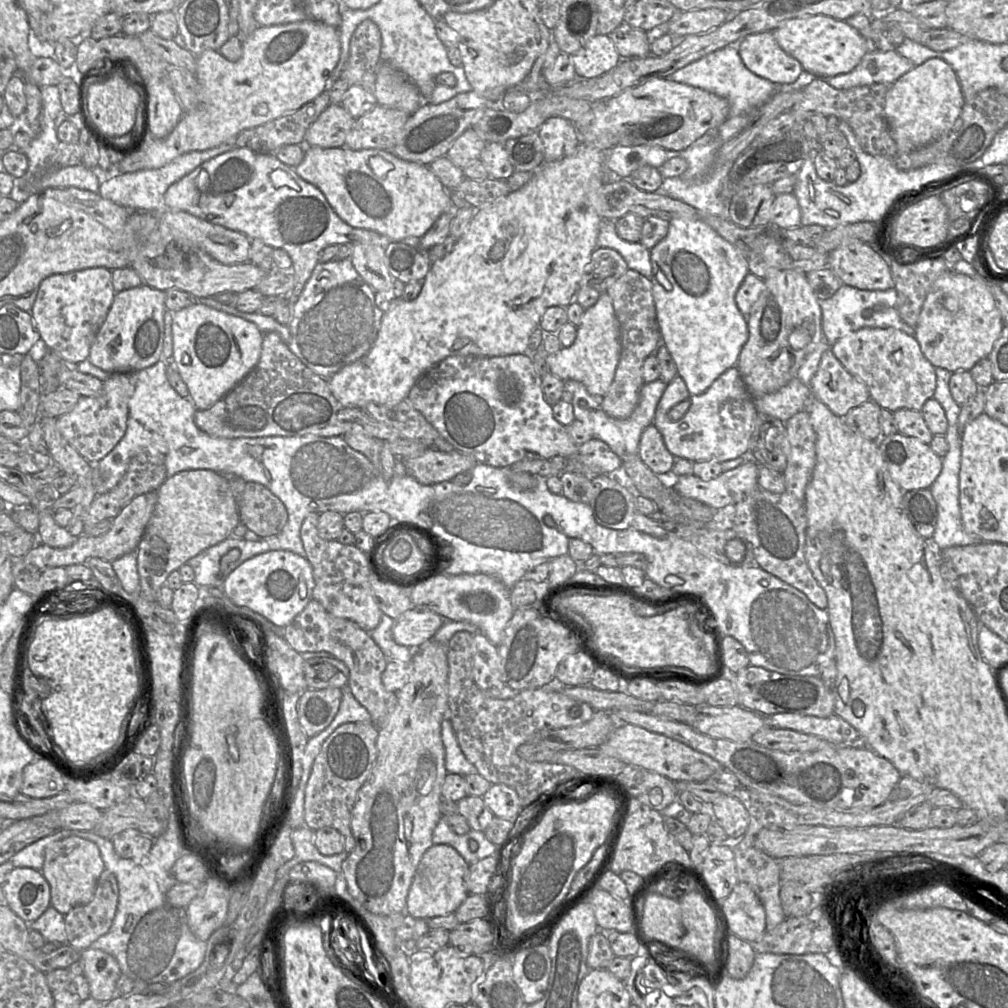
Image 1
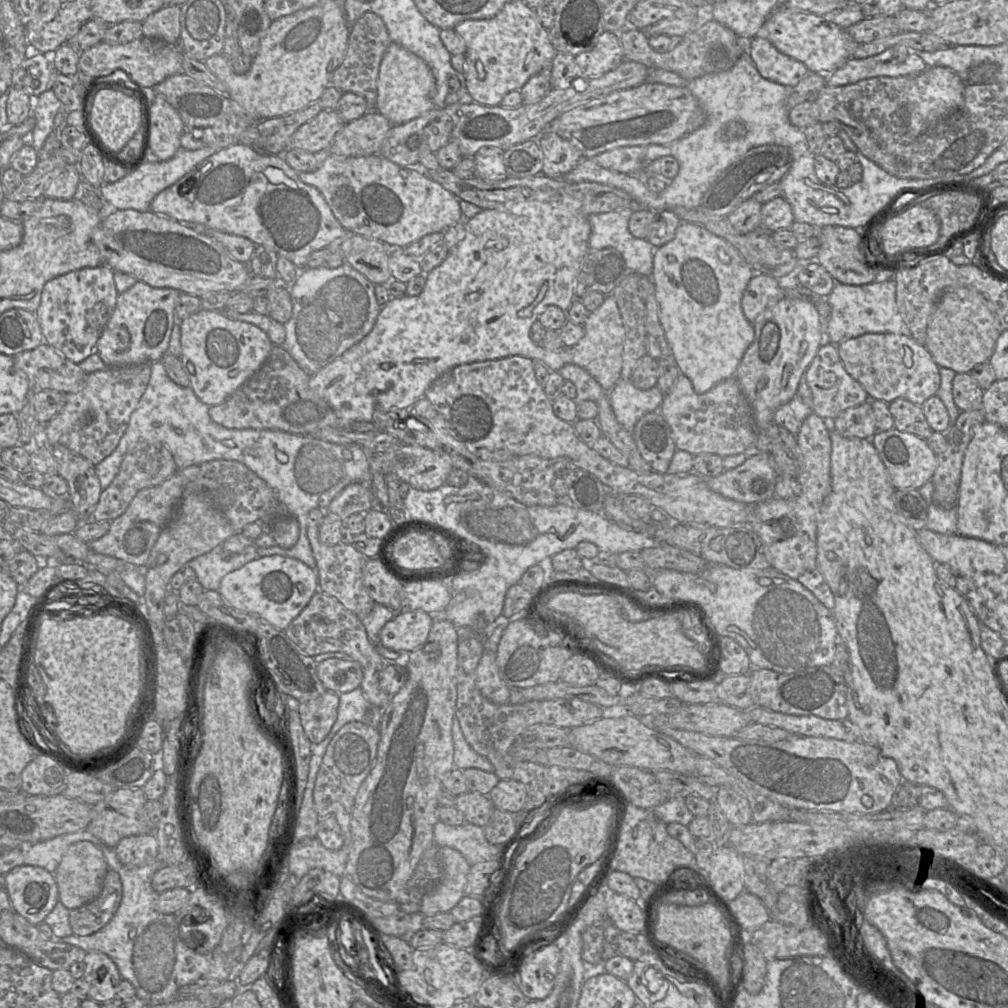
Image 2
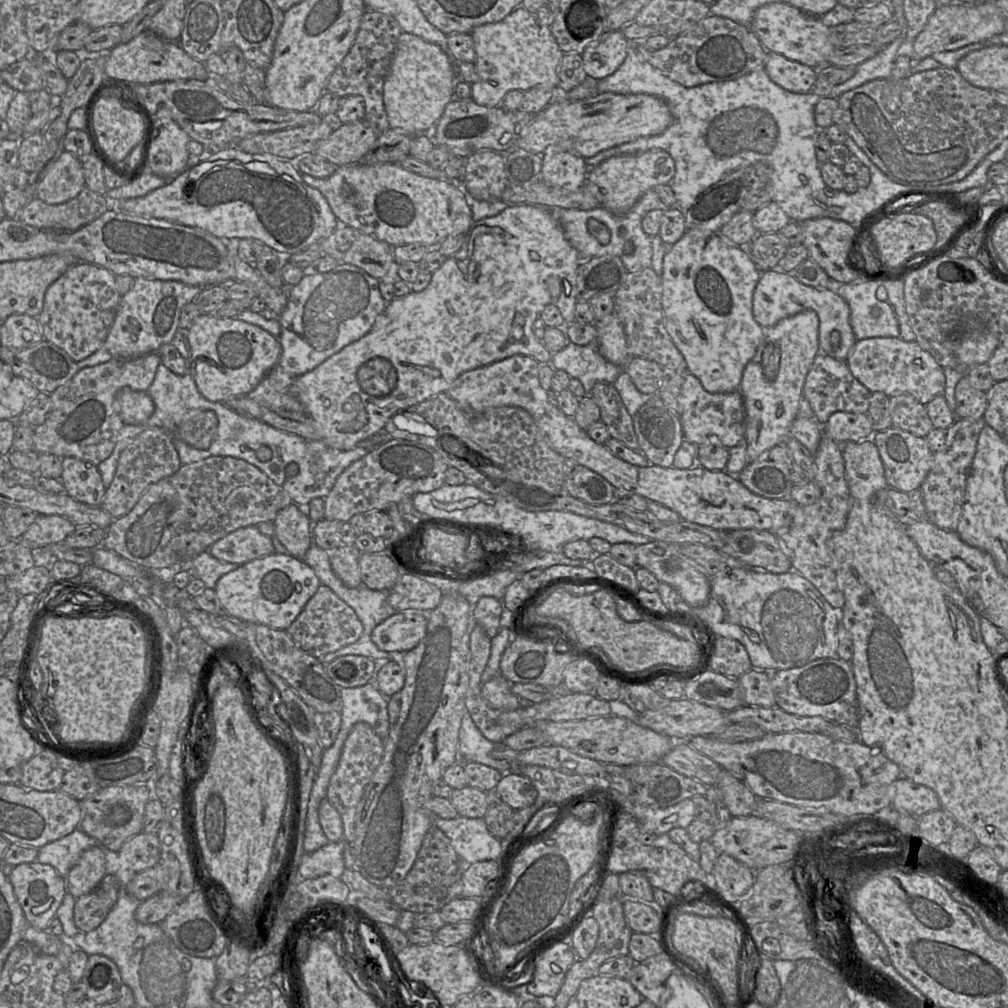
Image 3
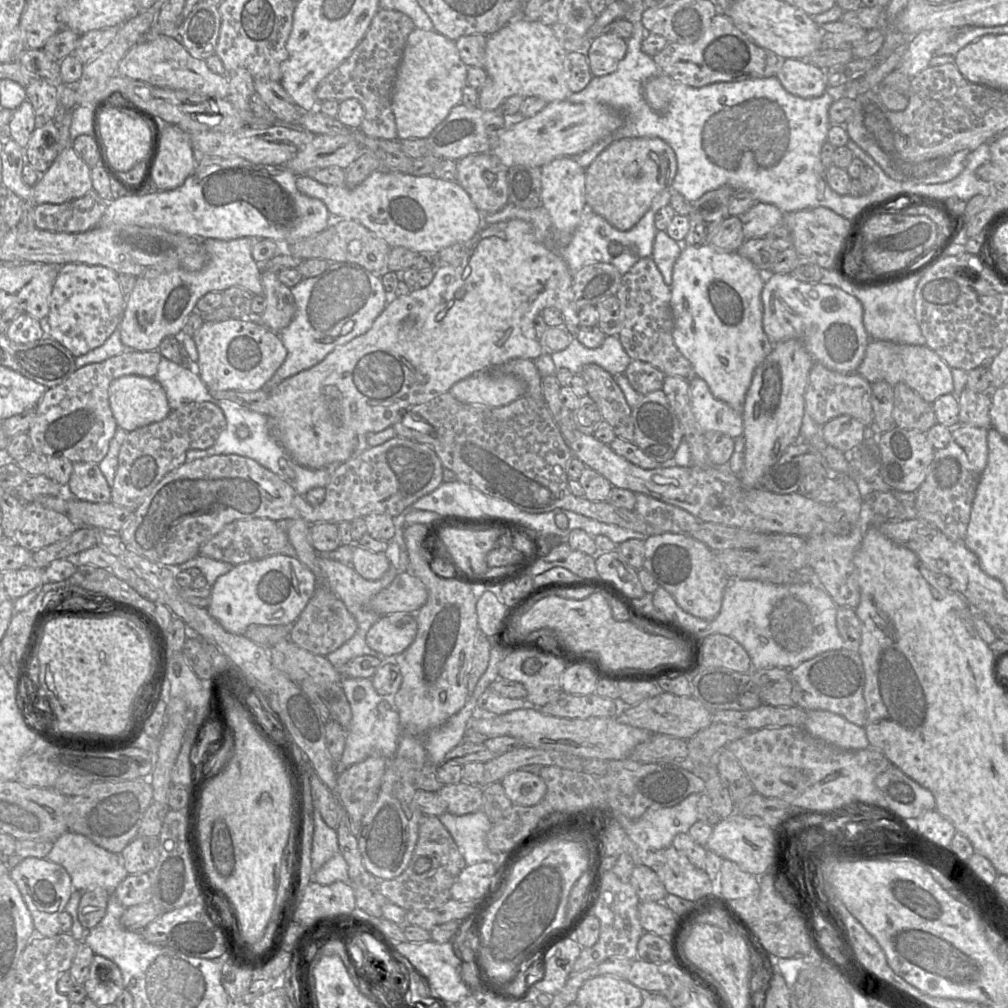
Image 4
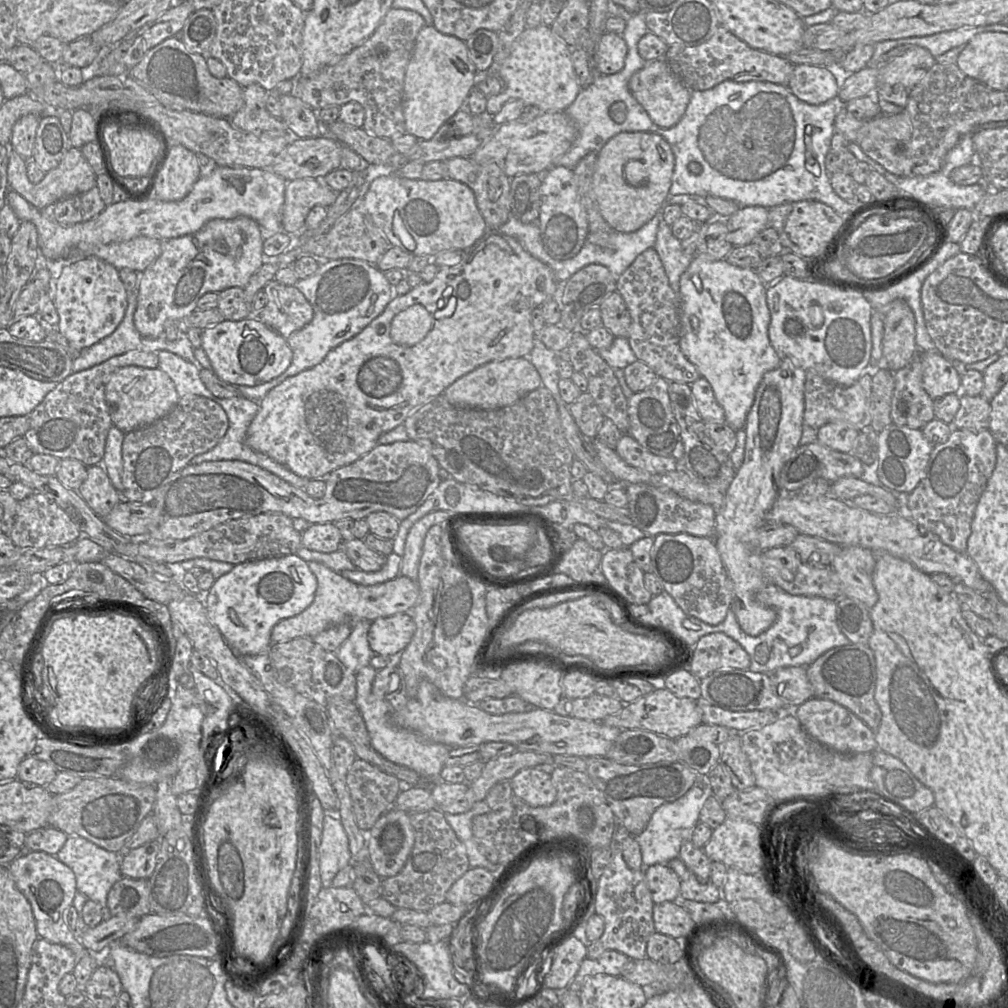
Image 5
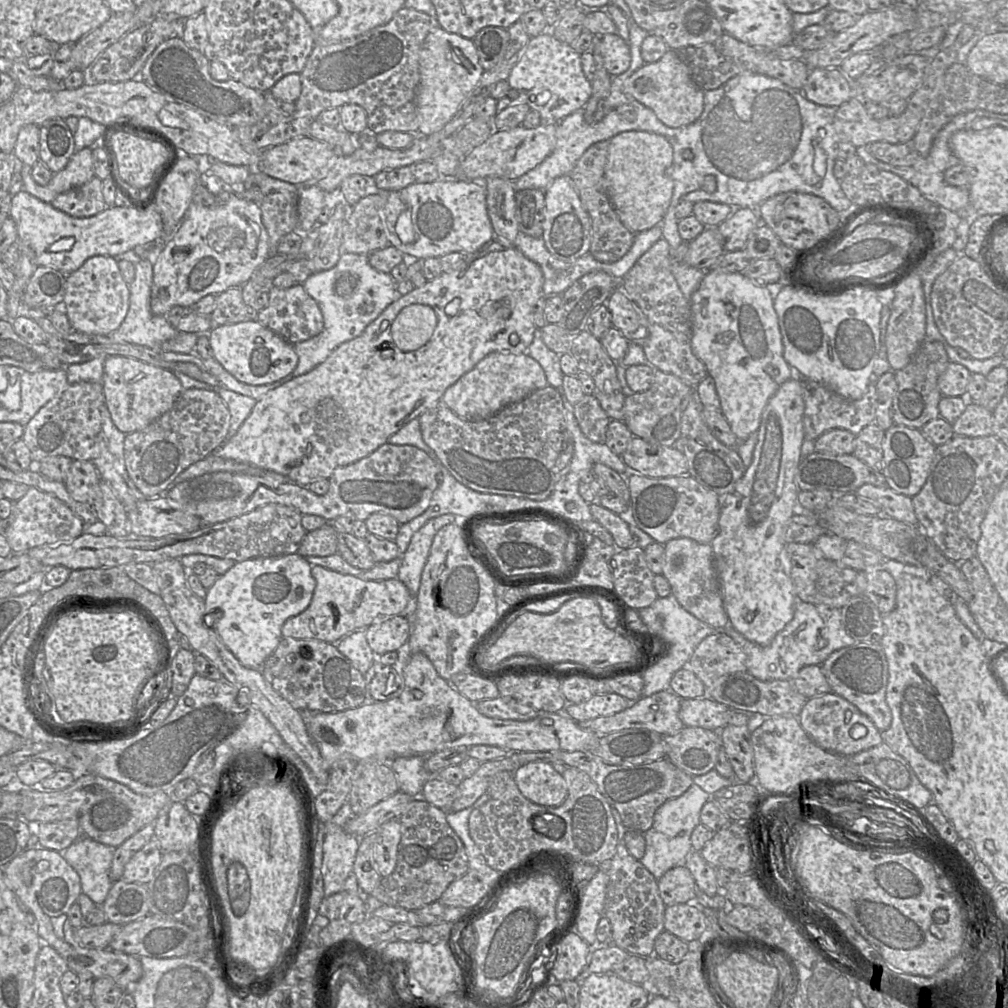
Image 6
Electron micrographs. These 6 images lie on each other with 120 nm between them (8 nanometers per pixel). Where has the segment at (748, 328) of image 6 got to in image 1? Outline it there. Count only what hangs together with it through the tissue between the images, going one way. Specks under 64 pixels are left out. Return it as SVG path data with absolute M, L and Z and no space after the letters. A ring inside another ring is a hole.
M673 218L667 235L650 249L652 295L661 344L670 352L678 375L692 395L704 393L726 370L737 365L748 340L747 317L738 309L735 295L749 273L740 252L701 219Z

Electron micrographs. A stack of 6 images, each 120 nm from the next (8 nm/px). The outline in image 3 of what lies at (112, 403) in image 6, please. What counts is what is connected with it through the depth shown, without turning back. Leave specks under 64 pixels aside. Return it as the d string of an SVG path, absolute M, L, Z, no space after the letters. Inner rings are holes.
M123 388L118 394L118 413L125 425L144 424L155 409L147 392Z

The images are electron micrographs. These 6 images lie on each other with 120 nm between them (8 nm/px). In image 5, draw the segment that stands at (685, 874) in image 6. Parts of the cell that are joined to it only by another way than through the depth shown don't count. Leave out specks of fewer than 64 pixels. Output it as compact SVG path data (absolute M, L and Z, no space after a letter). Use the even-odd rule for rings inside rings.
M654 864L644 871L654 904L680 899L680 880L667 864Z

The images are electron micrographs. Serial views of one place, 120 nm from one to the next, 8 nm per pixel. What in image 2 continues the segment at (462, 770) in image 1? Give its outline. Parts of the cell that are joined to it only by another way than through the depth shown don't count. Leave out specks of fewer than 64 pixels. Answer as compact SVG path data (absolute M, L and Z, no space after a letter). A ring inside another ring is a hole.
M458 719L452 721L452 739L454 746L453 763L456 768L478 768L485 772L494 772L492 763L484 756L475 752L467 743L462 733Z

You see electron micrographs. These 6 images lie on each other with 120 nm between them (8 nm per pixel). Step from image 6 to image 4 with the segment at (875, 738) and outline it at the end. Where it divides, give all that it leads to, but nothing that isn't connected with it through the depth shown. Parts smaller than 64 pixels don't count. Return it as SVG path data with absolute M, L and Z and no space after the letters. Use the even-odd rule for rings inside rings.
M808 710L804 728L814 737L845 750L861 750L869 746L864 727L826 710Z

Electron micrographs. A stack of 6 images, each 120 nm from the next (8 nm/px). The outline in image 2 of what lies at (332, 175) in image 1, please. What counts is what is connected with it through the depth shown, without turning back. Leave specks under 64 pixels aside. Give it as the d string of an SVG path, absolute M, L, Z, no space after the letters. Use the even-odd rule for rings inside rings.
M327 152L317 170L298 175L302 182L321 192L348 232L391 246L405 248L428 234L444 232L464 219L452 192L411 167L400 166L379 154L340 157Z

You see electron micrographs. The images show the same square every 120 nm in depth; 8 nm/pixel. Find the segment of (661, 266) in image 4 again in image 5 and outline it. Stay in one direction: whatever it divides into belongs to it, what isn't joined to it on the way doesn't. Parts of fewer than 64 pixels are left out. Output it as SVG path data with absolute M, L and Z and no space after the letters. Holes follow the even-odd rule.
M663 220L659 224L653 248L660 257L671 288L679 296L680 277L689 267L693 256L682 251L681 241L673 235L671 226Z

